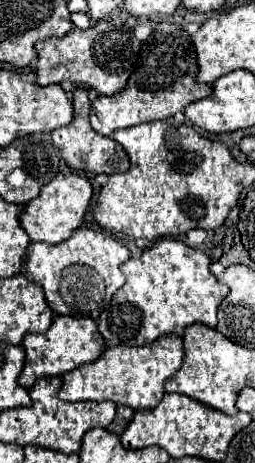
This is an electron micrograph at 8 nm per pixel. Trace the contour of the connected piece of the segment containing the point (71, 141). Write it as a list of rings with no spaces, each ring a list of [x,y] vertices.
[[[76,87],[72,93],[72,103],[74,103],[74,121],[70,125],[66,125],[64,129],[56,129],[52,133],[52,141],[56,143],[56,147],[60,149],[64,161],[68,163],[68,167],[72,167],[74,171],[88,171],[88,173],[124,173],[130,167],[128,155],[126,151],[120,147],[120,143],[116,143],[110,137],[102,137],[98,135],[92,127],[90,127],[90,99],[88,99],[88,89],[84,87]]]

